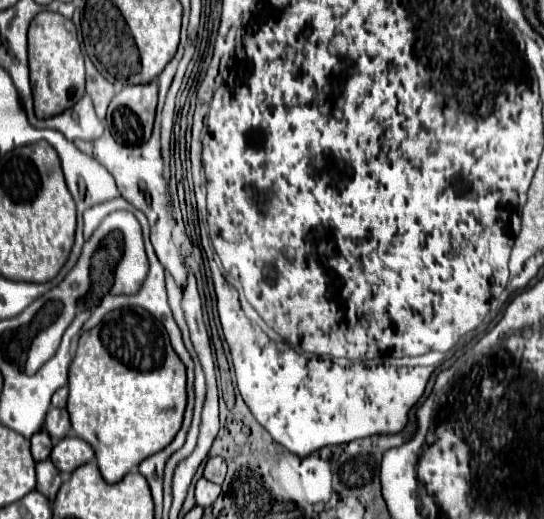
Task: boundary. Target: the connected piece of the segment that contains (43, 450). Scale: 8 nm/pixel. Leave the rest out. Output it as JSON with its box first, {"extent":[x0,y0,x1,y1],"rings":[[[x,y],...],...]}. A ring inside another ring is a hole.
{"extent":[30,430,52,462],"rings":[[[40,430],[40,432],[36,432],[32,438],[30,438],[30,450],[32,450],[32,458],[36,460],[36,462],[42,462],[42,460],[46,460],[48,456],[50,456],[50,450],[52,450],[52,442],[50,442],[50,436],[44,432],[44,430]]]}

